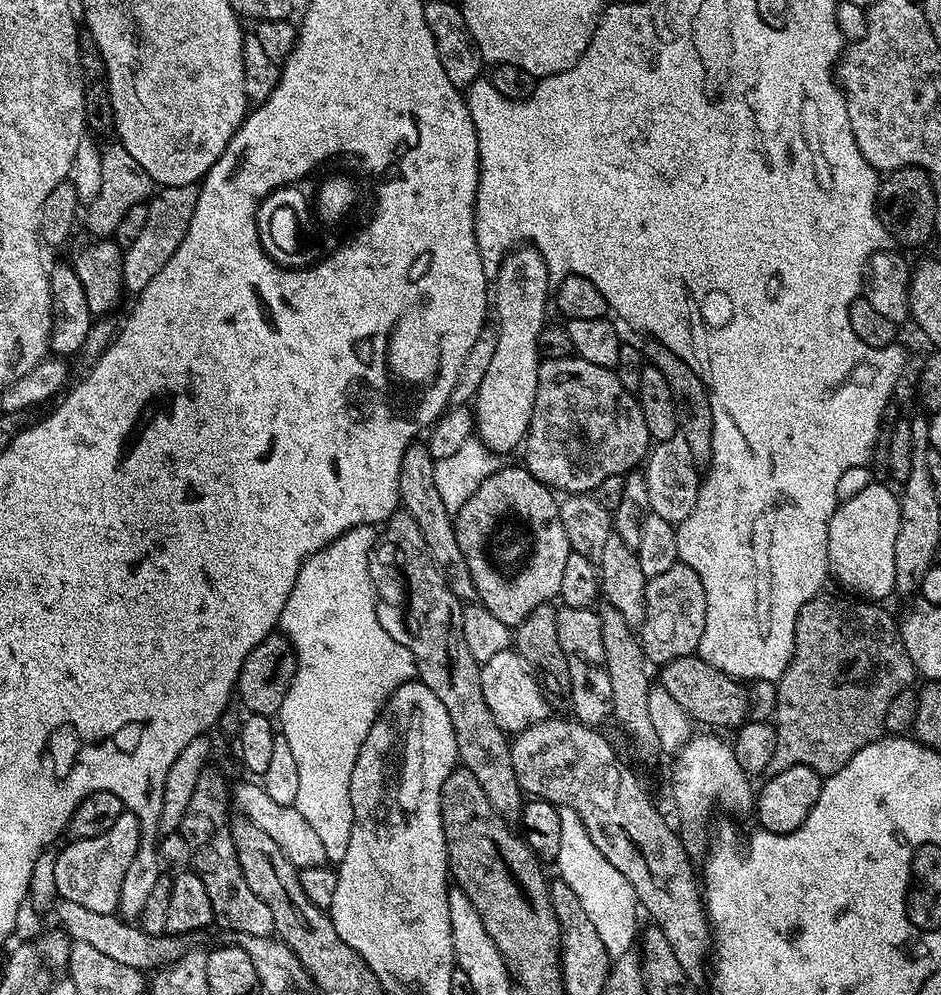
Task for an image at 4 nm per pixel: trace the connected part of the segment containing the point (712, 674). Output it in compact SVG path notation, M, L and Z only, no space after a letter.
M693 654L683 656L682 658L672 659L671 662L664 664L660 669L660 678L658 676L659 685L669 692L672 698L680 704L681 708L697 723L702 722L712 728L712 730L720 730L716 728L729 728L734 730L747 721L748 715L748 696L741 683L727 672L722 672L716 667L710 666L708 662L700 658L699 655Z

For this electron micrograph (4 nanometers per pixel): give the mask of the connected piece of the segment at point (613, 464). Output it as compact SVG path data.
M570 355L566 358L544 358L540 361L538 370L538 390L534 398L534 410L530 418L528 434L524 437L522 453L524 452L523 467L527 468L529 474L546 487L555 490L560 494L592 494L596 487L605 481L606 478L615 475L624 476L633 471L637 466L645 463L653 443L652 435L646 430L646 418L642 418L642 406L639 399L630 390L624 388L623 379L613 369L594 366L594 362L586 362L578 355Z

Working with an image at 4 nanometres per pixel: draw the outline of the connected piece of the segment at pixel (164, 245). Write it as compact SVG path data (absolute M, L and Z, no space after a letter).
M187 184L186 186L174 186L173 188L161 187L147 201L148 215L146 217L146 226L142 229L142 234L134 239L132 245L126 248L124 252L124 279L127 285L143 286L170 262L174 250L182 242L186 230L190 226L190 220L194 218L194 208L198 202L199 187L196 184Z

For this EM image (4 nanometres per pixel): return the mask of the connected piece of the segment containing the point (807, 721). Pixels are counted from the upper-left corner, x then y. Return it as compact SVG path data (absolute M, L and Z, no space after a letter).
M821 594L812 600L807 600L798 614L792 657L786 666L786 670L775 685L775 688L777 688L774 723L776 733L778 734L778 746L770 758L770 766L767 771L768 776L782 774L782 770L790 770L790 766L810 766L813 770L819 772L821 777L834 776L838 770L842 770L842 766L846 766L846 762L850 762L850 758L854 758L854 754L858 754L858 750L870 746L875 740L879 740L885 735L884 723L886 722L886 710L889 708L890 702L894 702L895 696L902 694L902 690L912 688L914 684L912 679L917 679L918 673L916 668L910 662L910 654L906 654L906 646L900 637L900 625L897 617L895 615L892 617L884 609L884 606L881 606L879 603L852 600L835 600L832 596Z

